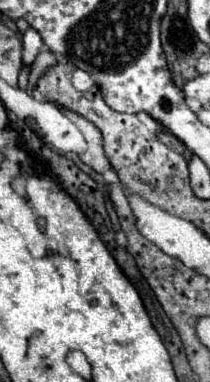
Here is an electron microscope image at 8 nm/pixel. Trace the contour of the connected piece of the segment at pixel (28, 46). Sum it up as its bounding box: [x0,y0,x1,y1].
[23,27,43,65]

